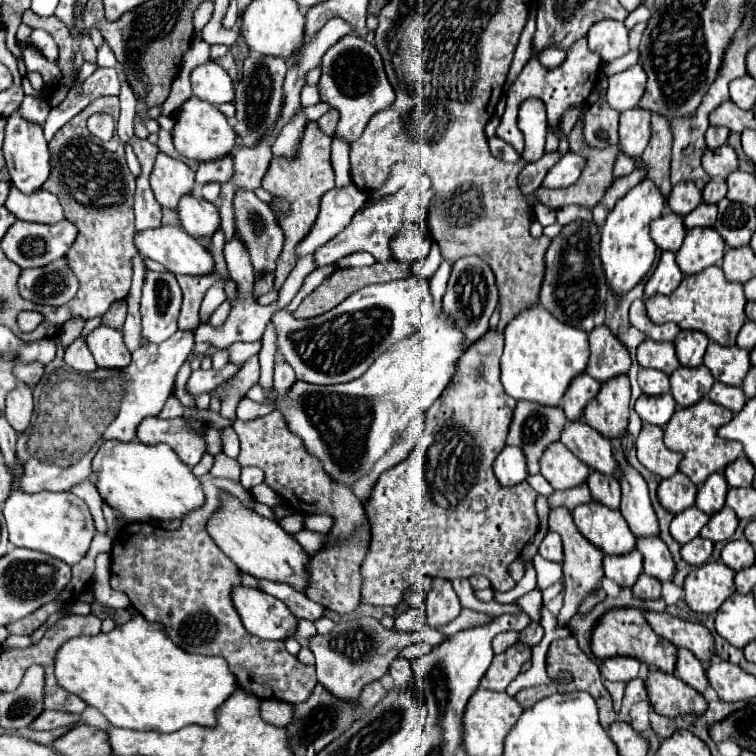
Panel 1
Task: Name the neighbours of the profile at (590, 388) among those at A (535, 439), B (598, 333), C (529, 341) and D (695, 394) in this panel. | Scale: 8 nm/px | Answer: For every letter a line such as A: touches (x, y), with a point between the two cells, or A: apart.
A: touches (564, 413)
B: touches (593, 378)
C: touches (568, 386)
D: apart

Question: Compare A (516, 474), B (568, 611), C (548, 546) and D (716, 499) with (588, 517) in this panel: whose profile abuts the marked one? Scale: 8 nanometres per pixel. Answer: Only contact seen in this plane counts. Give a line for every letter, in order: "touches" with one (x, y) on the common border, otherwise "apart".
A: apart
B: touches (584, 536)
C: apart
D: apart

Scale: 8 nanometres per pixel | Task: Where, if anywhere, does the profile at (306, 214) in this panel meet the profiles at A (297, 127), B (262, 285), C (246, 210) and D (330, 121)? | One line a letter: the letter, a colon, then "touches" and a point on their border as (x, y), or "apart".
A: touches (297, 148)
B: touches (273, 282)
C: touches (283, 242)
D: touches (319, 128)

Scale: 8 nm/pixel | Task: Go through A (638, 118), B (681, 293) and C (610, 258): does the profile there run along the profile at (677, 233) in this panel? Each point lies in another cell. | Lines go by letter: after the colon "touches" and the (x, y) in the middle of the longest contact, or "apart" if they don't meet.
A: apart
B: apart
C: touches (649, 229)

